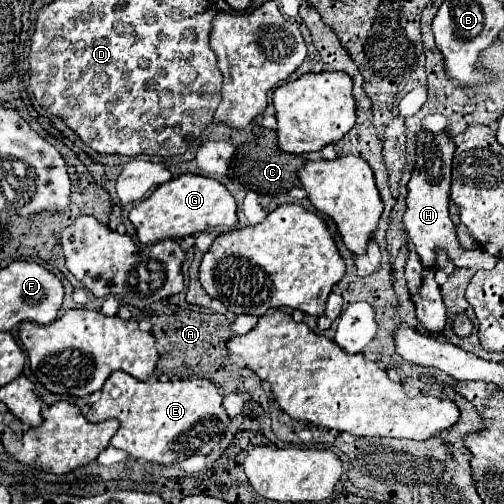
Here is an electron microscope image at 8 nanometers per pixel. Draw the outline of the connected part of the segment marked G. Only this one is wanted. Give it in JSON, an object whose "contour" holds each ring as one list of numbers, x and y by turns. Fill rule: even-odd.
{"contour":[[181,174,161,186,157,186,149,198,139,202,131,212,129,220,137,230,141,244,151,246,167,238,183,238,195,232,211,228,231,228,237,224,237,204,231,192,217,180,197,174]]}

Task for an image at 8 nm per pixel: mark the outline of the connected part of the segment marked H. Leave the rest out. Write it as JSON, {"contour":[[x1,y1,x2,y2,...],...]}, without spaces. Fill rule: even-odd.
{"contour":[[423,132,417,138,417,162,411,174,411,180,407,184,407,210,403,216,407,236,415,248,415,252,421,258,423,268,437,270,437,250,445,250,447,258,455,266,467,266,467,268,493,268,497,264,497,258,487,254,481,248,465,250,457,238,457,226,451,222,449,216,449,192,451,192,451,160,453,160,455,144,449,140,447,134,435,136,431,132]]}

